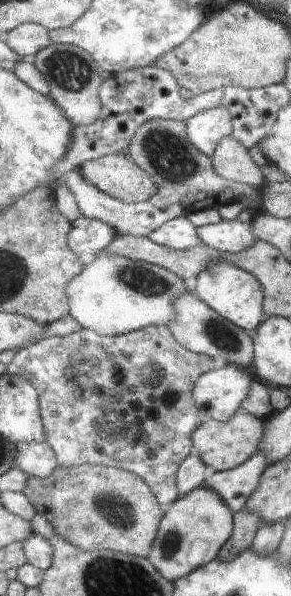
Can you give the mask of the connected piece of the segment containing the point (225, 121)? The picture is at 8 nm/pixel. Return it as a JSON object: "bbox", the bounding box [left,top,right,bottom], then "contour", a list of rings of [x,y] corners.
{"bbox":[187,107,234,157],"contour":[[[225,107],[204,110],[188,120],[187,124],[191,142],[212,157],[220,147],[220,142],[234,134],[232,112]]]}

